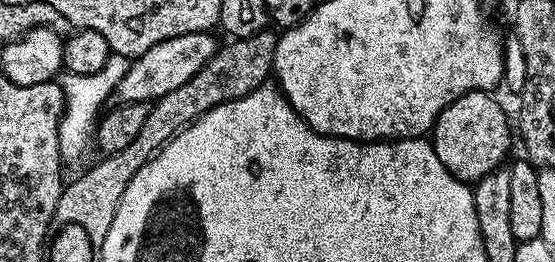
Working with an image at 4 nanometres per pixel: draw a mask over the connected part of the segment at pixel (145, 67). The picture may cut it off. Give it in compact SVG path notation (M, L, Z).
M206 31L179 34L177 37L158 42L145 53L136 56L125 77L115 87L111 96L112 102L116 106L128 103L152 103L170 90L177 89L214 57L219 48L219 41L213 36L212 32Z

